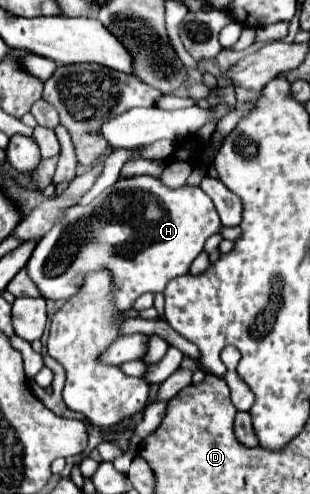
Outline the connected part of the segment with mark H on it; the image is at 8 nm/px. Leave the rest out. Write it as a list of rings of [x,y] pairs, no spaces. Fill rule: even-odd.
[[[154,177],[126,179],[104,189],[90,205],[74,205],[66,209],[62,219],[38,241],[26,269],[42,295],[54,301],[74,297],[90,271],[110,271],[112,303],[118,311],[126,311],[142,293],[164,291],[170,279],[186,275],[190,271],[190,263],[202,251],[204,241],[210,235],[216,235],[220,225],[222,223],[212,199],[200,187],[180,187],[170,191]]]

